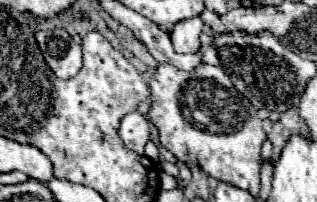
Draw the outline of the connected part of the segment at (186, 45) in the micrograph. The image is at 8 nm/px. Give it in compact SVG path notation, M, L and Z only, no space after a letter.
M199 16L179 22L171 32L171 42L173 42L175 52L179 52L179 54L199 52L199 48L201 48L201 42L199 42L201 28L203 28L203 22L201 22Z

